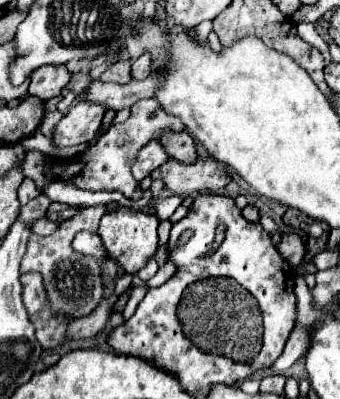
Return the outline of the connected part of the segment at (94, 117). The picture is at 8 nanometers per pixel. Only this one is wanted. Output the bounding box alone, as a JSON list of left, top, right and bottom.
[53,101,105,147]

